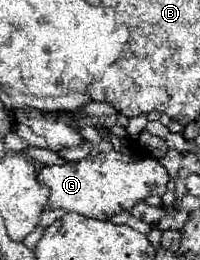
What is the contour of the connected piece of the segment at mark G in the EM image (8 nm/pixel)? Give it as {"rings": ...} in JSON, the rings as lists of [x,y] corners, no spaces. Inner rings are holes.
{"rings":[[[118,151],[100,153],[76,163],[48,165],[38,173],[38,181],[50,189],[50,199],[40,223],[44,225],[44,221],[60,219],[70,211],[94,219],[110,219],[120,211],[130,211],[138,201],[144,201],[152,193],[162,195],[168,179],[170,177],[158,159],[132,157]]]}

